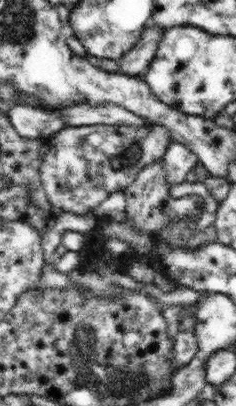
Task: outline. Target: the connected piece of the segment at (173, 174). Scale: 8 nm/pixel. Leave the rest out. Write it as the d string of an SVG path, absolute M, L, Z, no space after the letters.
M172 141L163 158L168 185L185 182L186 175L197 165L198 157L187 146Z

